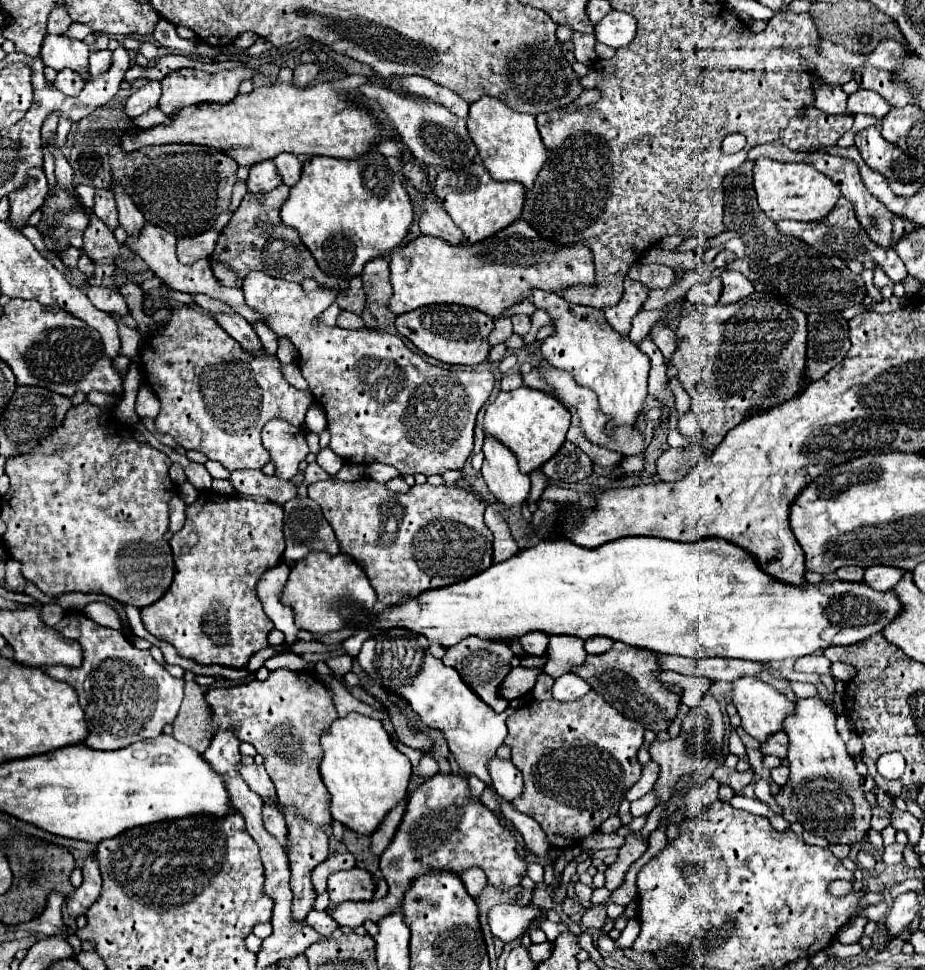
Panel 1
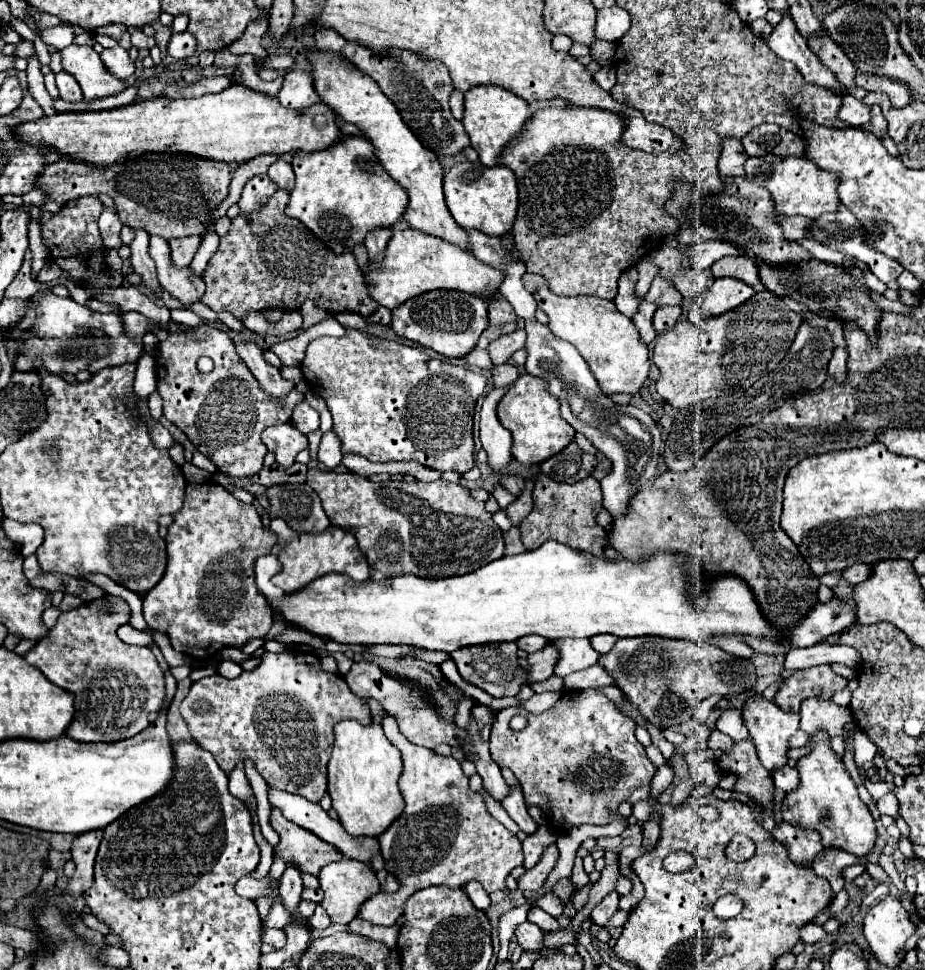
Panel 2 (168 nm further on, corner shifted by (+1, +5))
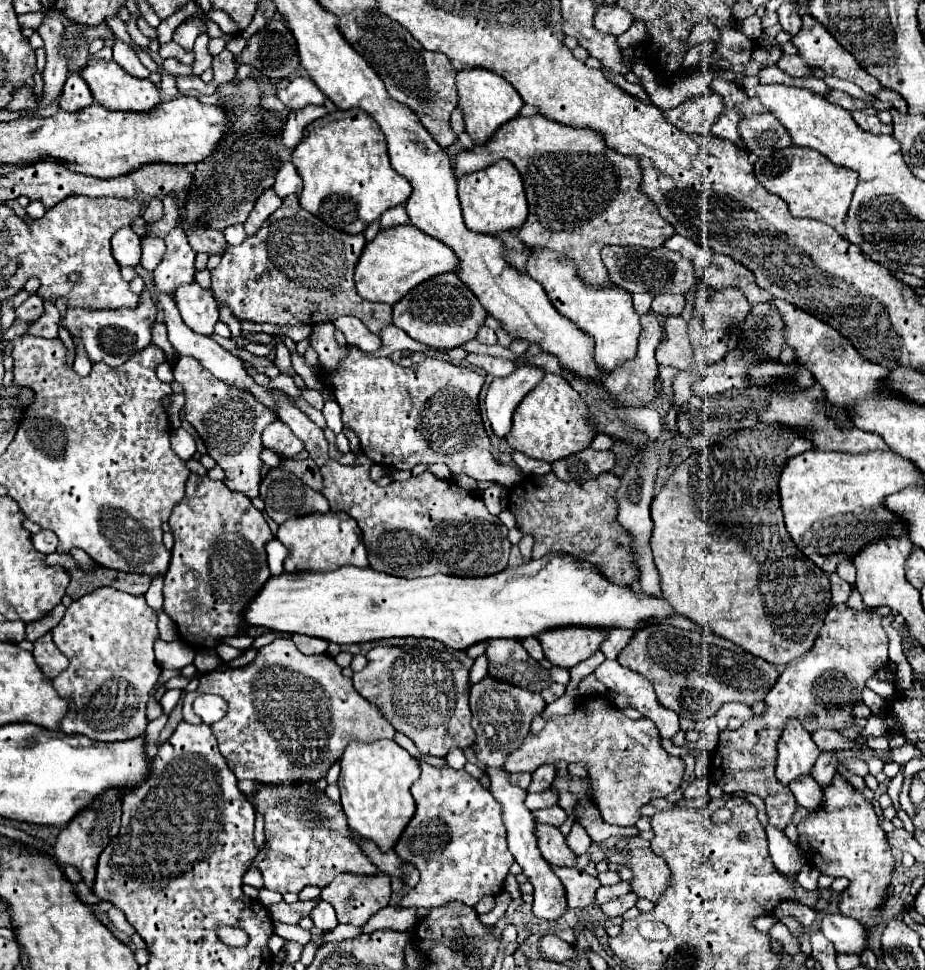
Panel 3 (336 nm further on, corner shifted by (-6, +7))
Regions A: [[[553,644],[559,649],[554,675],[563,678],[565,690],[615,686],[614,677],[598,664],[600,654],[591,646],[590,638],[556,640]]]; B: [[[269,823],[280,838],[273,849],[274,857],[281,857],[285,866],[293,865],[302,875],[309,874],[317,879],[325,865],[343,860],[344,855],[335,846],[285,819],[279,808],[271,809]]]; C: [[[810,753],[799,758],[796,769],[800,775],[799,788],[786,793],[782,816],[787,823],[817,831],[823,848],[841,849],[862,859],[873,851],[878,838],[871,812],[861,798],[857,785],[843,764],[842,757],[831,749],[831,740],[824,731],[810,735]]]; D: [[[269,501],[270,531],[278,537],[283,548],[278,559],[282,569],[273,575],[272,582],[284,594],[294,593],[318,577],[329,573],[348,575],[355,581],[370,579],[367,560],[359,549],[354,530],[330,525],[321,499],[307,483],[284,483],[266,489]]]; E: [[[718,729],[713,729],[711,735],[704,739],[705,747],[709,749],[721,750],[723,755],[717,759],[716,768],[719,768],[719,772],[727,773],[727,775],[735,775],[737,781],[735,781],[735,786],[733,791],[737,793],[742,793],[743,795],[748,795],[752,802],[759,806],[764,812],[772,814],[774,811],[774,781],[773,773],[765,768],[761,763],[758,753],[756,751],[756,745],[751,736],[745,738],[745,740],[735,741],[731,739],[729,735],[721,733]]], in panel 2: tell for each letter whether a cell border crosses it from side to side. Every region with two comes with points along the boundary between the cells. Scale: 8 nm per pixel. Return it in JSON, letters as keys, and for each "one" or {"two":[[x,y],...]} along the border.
{"A":{"two":[[597,664],[595,663],[571,672],[563,678]]},"B":"one","C":"one","D":{"two":[[272,518],[280,517],[295,530],[300,531],[318,532],[330,525]]},"E":"one"}

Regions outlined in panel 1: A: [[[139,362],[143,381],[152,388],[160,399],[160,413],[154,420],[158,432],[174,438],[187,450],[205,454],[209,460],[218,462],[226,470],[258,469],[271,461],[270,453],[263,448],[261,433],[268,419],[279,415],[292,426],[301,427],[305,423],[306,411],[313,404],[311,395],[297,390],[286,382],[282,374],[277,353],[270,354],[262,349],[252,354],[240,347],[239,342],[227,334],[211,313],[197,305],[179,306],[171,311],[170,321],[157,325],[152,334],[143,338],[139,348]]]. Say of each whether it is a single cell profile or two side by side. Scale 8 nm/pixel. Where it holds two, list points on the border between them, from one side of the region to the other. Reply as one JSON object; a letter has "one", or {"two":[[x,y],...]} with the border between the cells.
{"A":"one"}

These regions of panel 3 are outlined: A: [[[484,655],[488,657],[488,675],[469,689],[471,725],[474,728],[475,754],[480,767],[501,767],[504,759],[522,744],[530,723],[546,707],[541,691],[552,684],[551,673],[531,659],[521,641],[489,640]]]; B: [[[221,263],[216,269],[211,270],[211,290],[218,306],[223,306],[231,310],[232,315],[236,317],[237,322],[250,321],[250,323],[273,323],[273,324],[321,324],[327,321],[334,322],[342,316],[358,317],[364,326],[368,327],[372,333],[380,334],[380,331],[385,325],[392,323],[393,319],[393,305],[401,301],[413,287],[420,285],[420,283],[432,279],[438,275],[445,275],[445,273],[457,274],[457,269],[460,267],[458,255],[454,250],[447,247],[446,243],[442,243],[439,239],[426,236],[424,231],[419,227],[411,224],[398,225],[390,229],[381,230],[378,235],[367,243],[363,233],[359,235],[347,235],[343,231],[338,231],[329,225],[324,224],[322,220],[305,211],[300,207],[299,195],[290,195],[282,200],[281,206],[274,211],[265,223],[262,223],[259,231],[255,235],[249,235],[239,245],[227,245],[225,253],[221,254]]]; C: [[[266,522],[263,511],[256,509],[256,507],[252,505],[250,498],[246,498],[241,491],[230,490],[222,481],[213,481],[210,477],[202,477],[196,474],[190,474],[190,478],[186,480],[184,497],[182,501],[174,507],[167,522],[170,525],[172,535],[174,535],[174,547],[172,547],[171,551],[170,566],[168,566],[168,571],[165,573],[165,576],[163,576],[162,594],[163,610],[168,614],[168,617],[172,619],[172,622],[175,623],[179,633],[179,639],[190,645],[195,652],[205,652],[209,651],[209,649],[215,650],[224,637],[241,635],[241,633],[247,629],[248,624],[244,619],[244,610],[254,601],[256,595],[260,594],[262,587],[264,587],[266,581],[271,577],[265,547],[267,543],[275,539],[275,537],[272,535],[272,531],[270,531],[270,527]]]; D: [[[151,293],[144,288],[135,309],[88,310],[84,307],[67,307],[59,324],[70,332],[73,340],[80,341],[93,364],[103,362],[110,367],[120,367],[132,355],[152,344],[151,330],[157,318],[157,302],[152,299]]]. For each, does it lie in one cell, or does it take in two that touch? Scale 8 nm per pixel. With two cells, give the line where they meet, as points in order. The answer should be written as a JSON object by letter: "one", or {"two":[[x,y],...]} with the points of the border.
{"A":{"two":[[487,676],[489,675],[540,693]]},"B":{"two":[[367,243],[359,255],[353,272],[355,288],[367,300],[382,301],[392,306]]},"C":"one","D":"one"}

